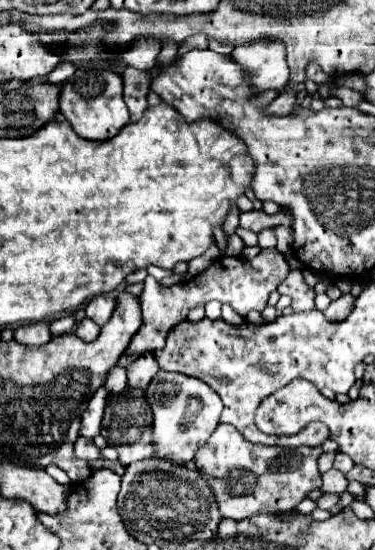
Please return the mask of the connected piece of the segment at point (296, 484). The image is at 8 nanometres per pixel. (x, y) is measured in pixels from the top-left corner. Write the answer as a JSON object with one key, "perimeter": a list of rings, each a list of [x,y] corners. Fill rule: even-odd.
{"perimeter":[[[219,425],[209,441],[199,449],[199,455],[195,455],[195,465],[201,469],[203,477],[207,477],[207,483],[211,485],[217,501],[219,511],[223,517],[241,521],[257,513],[267,511],[287,511],[295,509],[307,493],[321,487],[321,473],[317,469],[317,457],[321,455],[319,447],[297,447],[297,449],[283,449],[283,447],[267,447],[267,445],[255,445],[243,439],[239,431],[233,425]]]}

